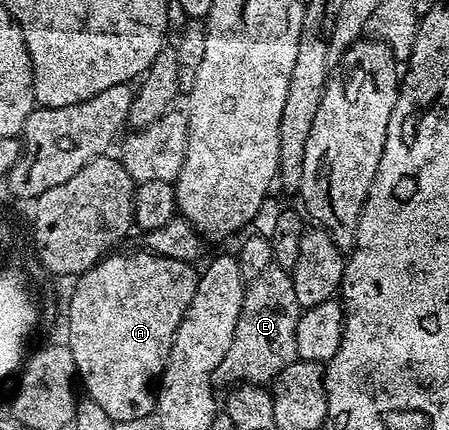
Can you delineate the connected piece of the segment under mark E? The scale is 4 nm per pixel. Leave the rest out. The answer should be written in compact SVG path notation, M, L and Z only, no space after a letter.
M275 266L262 270L244 290L238 326L234 326L234 342L226 350L226 358L218 362L215 379L227 386L242 384L271 385L286 366L298 359L296 355L296 327L302 309L294 298L292 277L285 269Z

